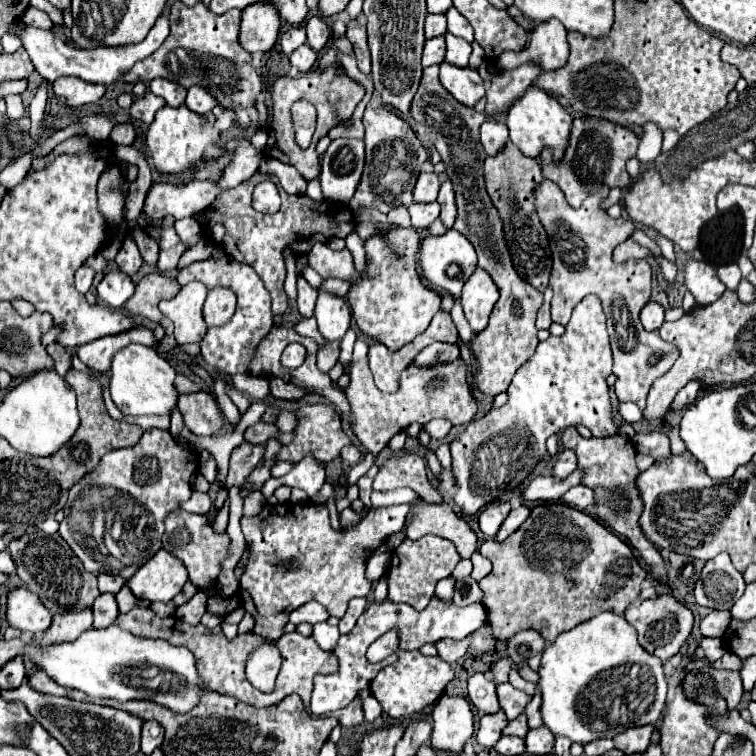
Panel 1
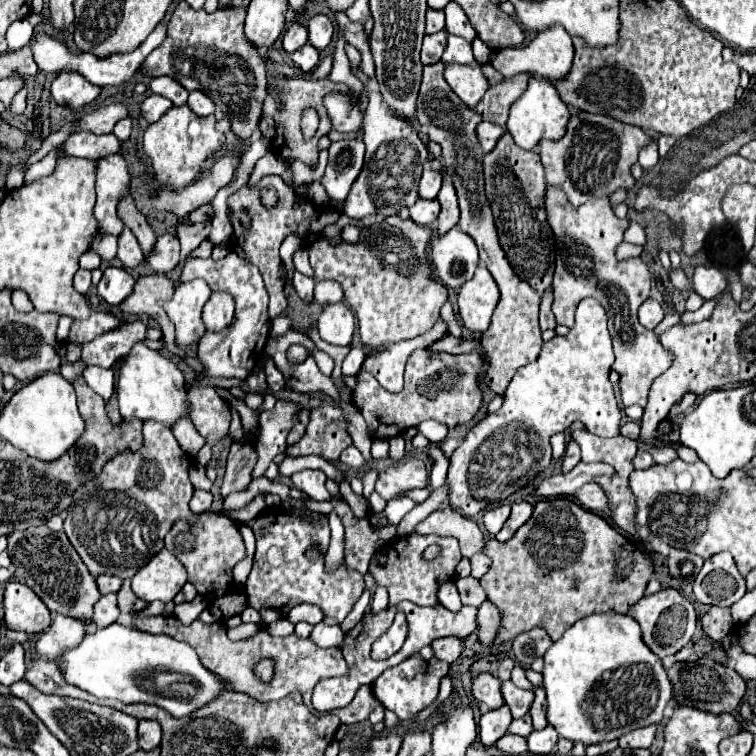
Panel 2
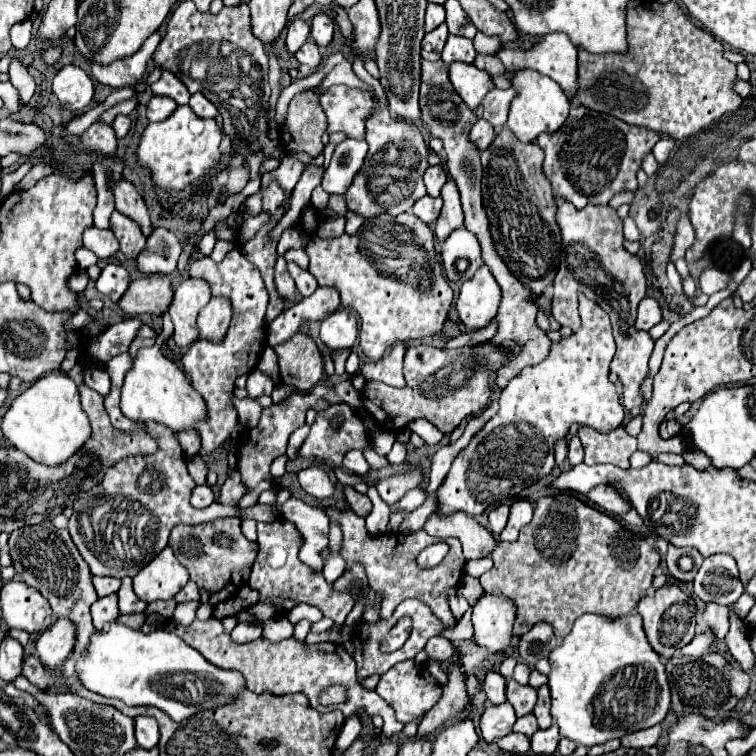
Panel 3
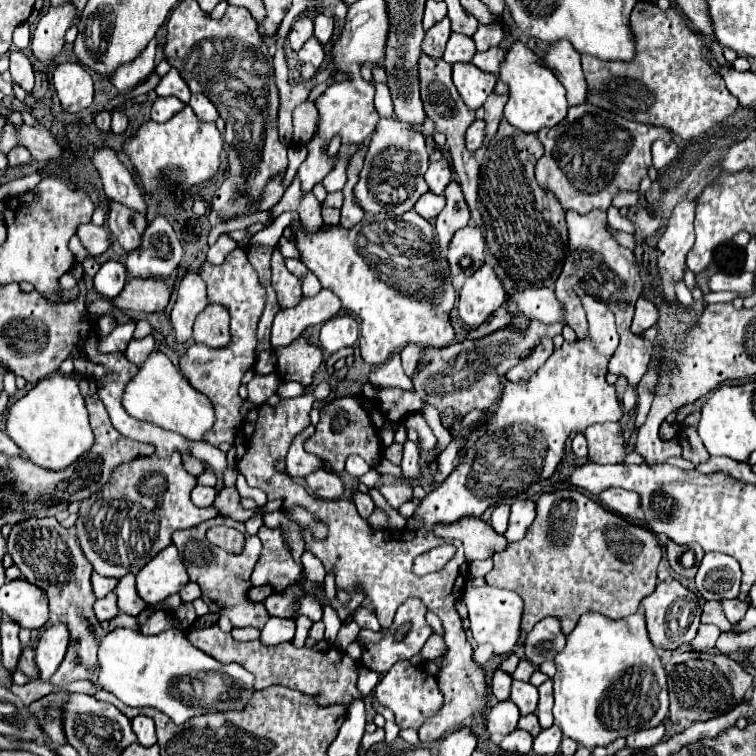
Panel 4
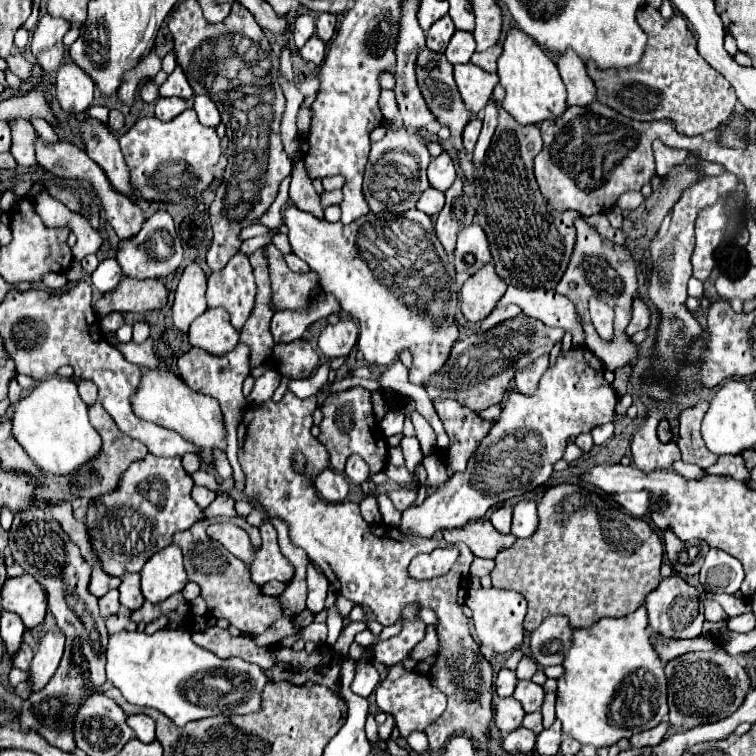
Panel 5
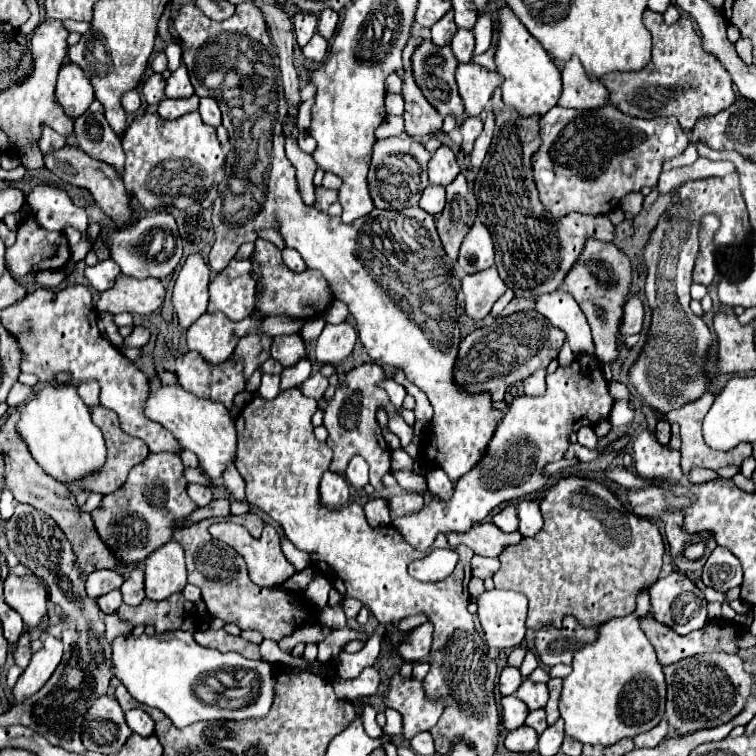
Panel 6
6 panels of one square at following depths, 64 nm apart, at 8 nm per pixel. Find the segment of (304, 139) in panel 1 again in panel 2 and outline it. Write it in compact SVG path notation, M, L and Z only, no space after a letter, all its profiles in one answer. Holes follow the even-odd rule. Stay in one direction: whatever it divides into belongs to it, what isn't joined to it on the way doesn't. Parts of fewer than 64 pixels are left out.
M306 110L304 112L304 118L302 118L302 130L304 130L304 138L310 138L314 136L318 128L318 114L314 110Z

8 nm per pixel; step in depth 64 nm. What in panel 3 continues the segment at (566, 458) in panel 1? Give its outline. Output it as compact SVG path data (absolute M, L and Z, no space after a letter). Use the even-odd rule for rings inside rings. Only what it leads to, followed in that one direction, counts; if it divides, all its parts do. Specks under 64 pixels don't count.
M572 436L570 438L570 444L568 444L568 460L572 464L580 464L584 458L584 448L580 444L580 438L578 436Z

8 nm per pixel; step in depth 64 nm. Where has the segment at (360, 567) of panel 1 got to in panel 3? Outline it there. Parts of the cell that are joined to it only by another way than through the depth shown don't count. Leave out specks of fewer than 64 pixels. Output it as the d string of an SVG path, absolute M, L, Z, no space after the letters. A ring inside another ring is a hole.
M414 488L414 490L410 490L396 506L392 506L392 512L398 512L398 510L408 510L408 512L412 512L412 510L418 508L424 500L426 500L426 492L424 492L422 488ZM278 516L276 522L272 524L258 524L258 544L260 544L260 552L258 558L252 566L250 572L250 588L260 592L260 600L274 600L276 606L280 608L280 614L288 614L290 608L294 608L300 602L308 602L316 608L320 608L324 612L326 618L332 618L334 624L342 626L348 612L354 606L354 596L352 596L352 588L348 592L336 592L330 584L326 584L322 574L312 572L306 564L302 564L298 560L298 550L302 546L300 540L300 532L296 530L296 526L288 520L284 520L282 516Z

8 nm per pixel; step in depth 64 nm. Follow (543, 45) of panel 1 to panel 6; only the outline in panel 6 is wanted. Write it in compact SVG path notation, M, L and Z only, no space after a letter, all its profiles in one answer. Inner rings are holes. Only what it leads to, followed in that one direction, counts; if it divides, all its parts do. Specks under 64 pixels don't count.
M576 58L566 62L562 66L562 94L558 106L592 110L602 108L604 104L610 104L608 88L604 88L602 82L590 80Z

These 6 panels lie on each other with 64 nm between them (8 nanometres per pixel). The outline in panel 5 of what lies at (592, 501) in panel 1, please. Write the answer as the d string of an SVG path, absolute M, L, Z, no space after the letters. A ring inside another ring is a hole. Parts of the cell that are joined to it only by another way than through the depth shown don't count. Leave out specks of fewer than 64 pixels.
M624 492L624 494L612 494L614 500L624 506L634 518L646 518L650 514L652 504L652 492Z

